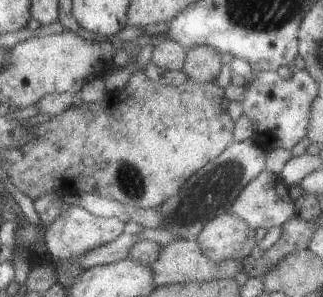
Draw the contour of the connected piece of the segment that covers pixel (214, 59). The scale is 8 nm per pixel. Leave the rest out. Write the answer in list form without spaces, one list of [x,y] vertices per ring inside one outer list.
[[[197,45],[188,48],[186,53],[184,71],[192,80],[201,84],[215,83],[224,64],[222,52],[214,46]]]

